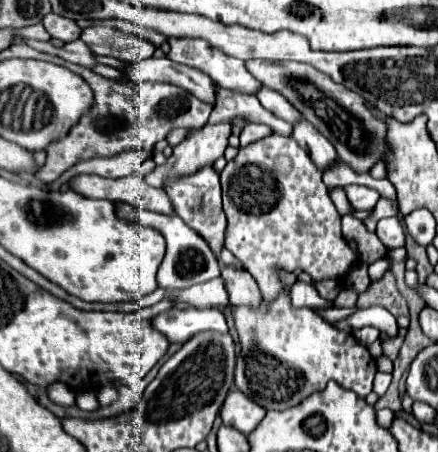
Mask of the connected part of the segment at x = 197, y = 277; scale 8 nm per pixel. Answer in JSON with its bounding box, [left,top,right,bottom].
[114,203,218,289]

